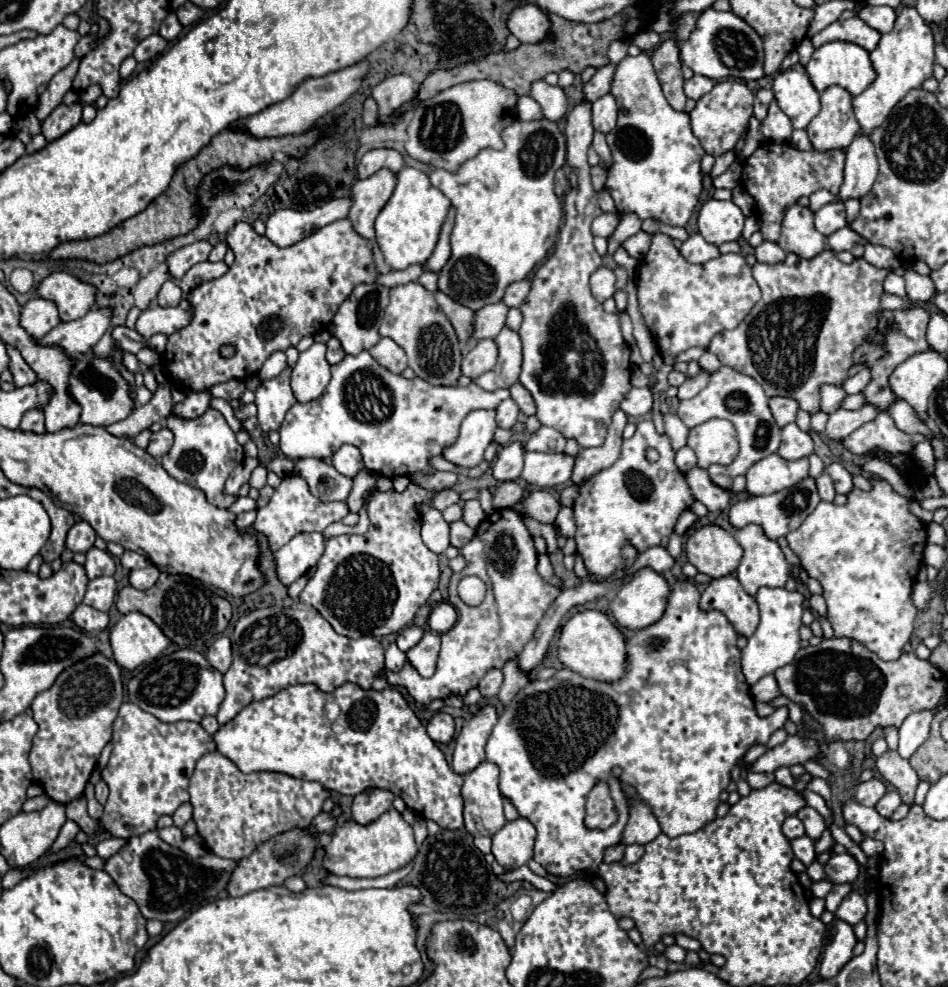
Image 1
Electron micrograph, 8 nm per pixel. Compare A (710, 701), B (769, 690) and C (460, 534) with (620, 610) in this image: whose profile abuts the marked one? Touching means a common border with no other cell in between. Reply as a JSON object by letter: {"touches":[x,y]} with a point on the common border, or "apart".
{"A":{"touches":[661,616]},"B":"apart","C":"apart"}

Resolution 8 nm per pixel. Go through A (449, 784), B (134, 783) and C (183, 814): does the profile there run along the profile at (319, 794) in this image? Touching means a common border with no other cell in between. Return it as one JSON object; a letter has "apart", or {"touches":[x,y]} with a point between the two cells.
{"A":{"touches":[272,771]},"B":{"touches":[193,772]},"C":{"touches":[192,809]}}

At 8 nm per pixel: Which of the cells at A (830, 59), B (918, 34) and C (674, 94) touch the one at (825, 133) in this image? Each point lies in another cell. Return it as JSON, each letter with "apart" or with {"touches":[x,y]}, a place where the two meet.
{"A":{"touches":[840,86]},"B":{"touches":[854,115]},"C":"apart"}

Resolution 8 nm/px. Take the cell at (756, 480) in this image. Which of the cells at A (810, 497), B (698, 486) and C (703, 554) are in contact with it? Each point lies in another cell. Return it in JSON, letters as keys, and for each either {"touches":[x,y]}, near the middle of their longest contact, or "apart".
{"A":{"touches":[780,489]},"B":"apart","C":"apart"}

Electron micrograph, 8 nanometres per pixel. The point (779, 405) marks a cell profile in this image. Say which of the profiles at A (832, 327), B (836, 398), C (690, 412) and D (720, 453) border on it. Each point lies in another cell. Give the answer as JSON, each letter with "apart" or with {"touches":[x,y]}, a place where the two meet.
{"A":{"touches":[787,397]},"B":"apart","C":{"touches":[772,415]},"D":"apart"}

